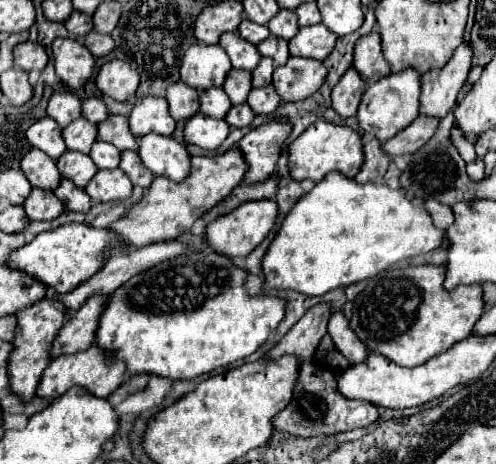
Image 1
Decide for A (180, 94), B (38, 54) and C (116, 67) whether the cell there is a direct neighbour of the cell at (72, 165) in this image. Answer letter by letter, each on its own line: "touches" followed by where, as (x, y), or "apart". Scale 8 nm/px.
A: apart
B: apart
C: apart

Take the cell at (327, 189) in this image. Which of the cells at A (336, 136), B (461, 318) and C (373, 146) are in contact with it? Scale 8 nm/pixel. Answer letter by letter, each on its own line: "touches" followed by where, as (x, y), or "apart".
A: touches (338, 173)
B: touches (383, 271)
C: touches (367, 182)

